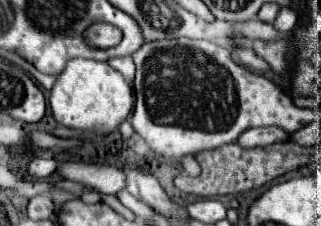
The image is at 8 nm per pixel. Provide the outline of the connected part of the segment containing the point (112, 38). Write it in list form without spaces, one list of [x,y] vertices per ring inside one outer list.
[[[95,24],[85,34],[85,40],[89,40],[89,44],[93,44],[97,48],[109,48],[109,46],[115,46],[121,42],[121,32],[109,24]]]

